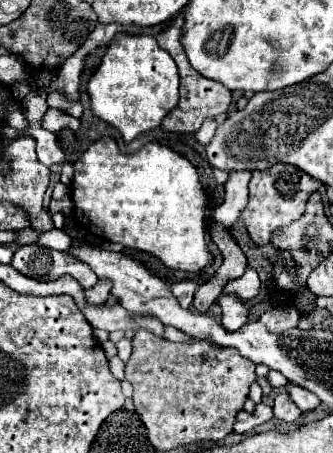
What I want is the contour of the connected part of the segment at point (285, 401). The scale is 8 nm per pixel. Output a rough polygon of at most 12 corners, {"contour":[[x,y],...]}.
{"contour":[[280,391],[274,399],[274,417],[296,421],[300,409],[288,391]]}

